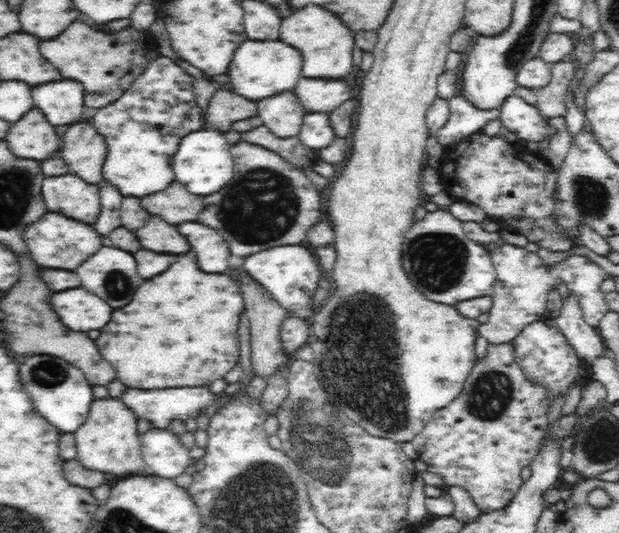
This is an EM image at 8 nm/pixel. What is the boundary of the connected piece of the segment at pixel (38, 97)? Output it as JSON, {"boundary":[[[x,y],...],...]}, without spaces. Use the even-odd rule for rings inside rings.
{"boundary":[[[60,80],[42,84],[42,88],[32,88],[34,106],[40,108],[48,122],[54,126],[70,124],[82,118],[84,91],[82,83],[74,80]]]}

